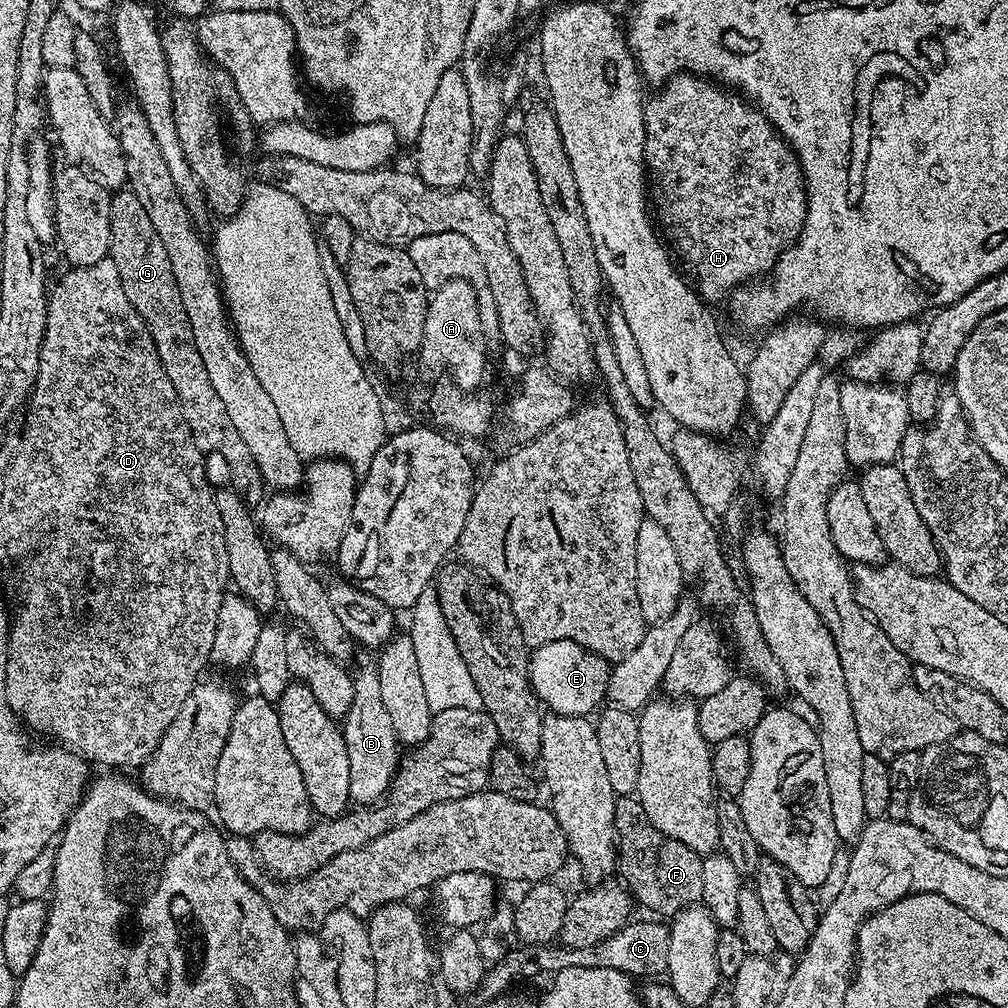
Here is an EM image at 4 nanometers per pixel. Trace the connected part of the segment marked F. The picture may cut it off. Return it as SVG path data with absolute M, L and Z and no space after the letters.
M635 795L617 799L614 826L618 849L618 876L639 907L641 904L642 907L649 908L652 911L649 913L657 917L671 918L682 910L701 903L704 857L690 850L690 846L682 846L682 842L662 834L662 830L654 827L646 818L646 810L642 810Z

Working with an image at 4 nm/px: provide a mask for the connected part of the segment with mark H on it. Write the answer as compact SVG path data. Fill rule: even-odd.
M699 74L671 76L653 92L656 93L649 100L647 97L643 101L643 105L644 129L646 130L644 162L646 176L650 181L650 204L654 209L655 223L658 225L667 247L674 253L675 259L683 265L686 272L686 267L688 267L689 273L687 272L687 275L694 281L694 287L700 293L701 300L705 302L713 302L712 300L727 301L732 292L740 285L755 281L757 278L771 273L777 258L784 253L785 248L794 244L796 239L800 237L808 209L808 192L804 189L804 171L800 168L793 148L783 140L775 126L762 115L760 109L755 104L745 100L743 95L737 94L735 91Z

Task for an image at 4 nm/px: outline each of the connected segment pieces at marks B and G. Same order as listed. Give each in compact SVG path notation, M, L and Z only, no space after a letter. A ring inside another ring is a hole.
M368 654L360 655L354 660L354 664L357 664L352 672L354 698L350 702L350 710L344 715L342 731L346 742L346 758L350 758L350 797L357 805L372 806L379 801L376 800L379 796L381 799L387 795L388 787L392 784L398 763L398 741L394 728L390 726L390 718L386 715L386 706L382 703L375 659Z
M122 188L112 195L110 206L110 236L111 250L109 259L114 262L114 266L121 275L122 288L126 293L126 298L130 304L138 311L140 317L146 322L147 329L150 330L154 340L155 349L158 350L159 361L162 362L170 382L174 383L175 394L178 395L179 404L182 406L182 414L185 415L187 425L190 426L192 440L195 448L201 455L210 456L218 454L225 462L230 478L229 485L233 491L243 497L246 504L250 506L259 505L266 496L266 485L258 470L246 442L242 439L242 434L238 428L232 425L231 417L227 415L227 409L218 395L218 390L211 383L207 374L203 359L199 355L198 346L195 345L193 327L186 315L186 308L182 303L182 294L179 293L178 282L174 279L173 266L170 258L167 257L166 246L162 243L162 238L154 227L154 222L150 219L149 211L139 201L138 196L133 194L130 188Z

